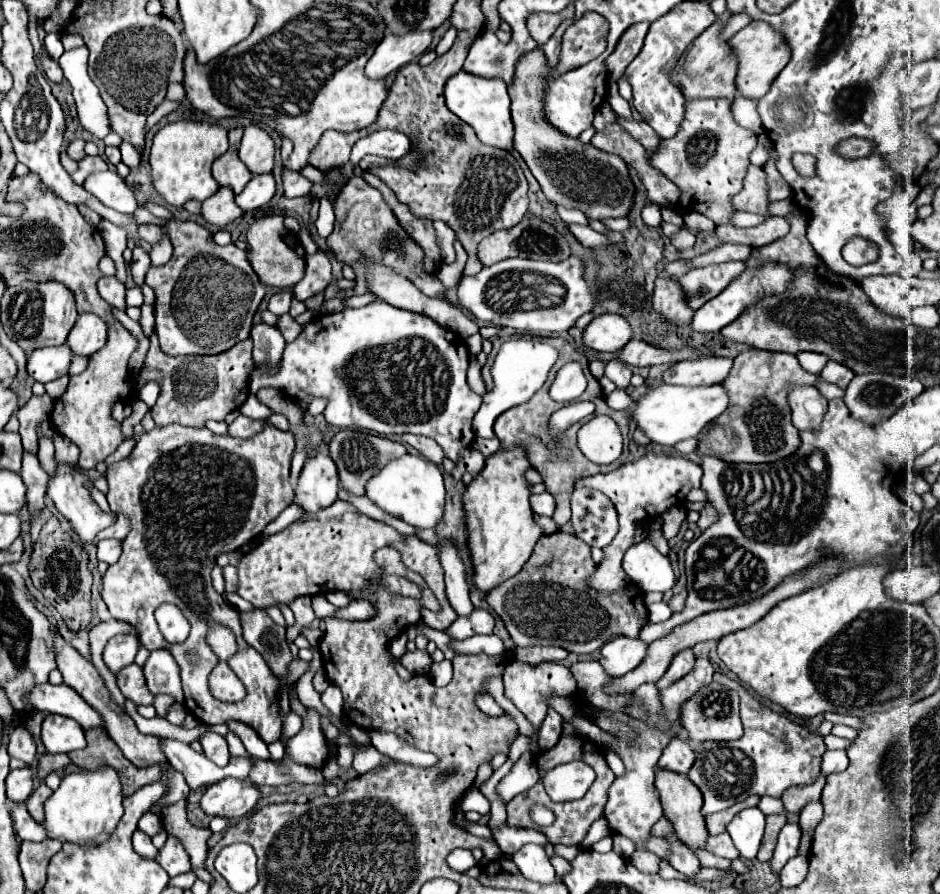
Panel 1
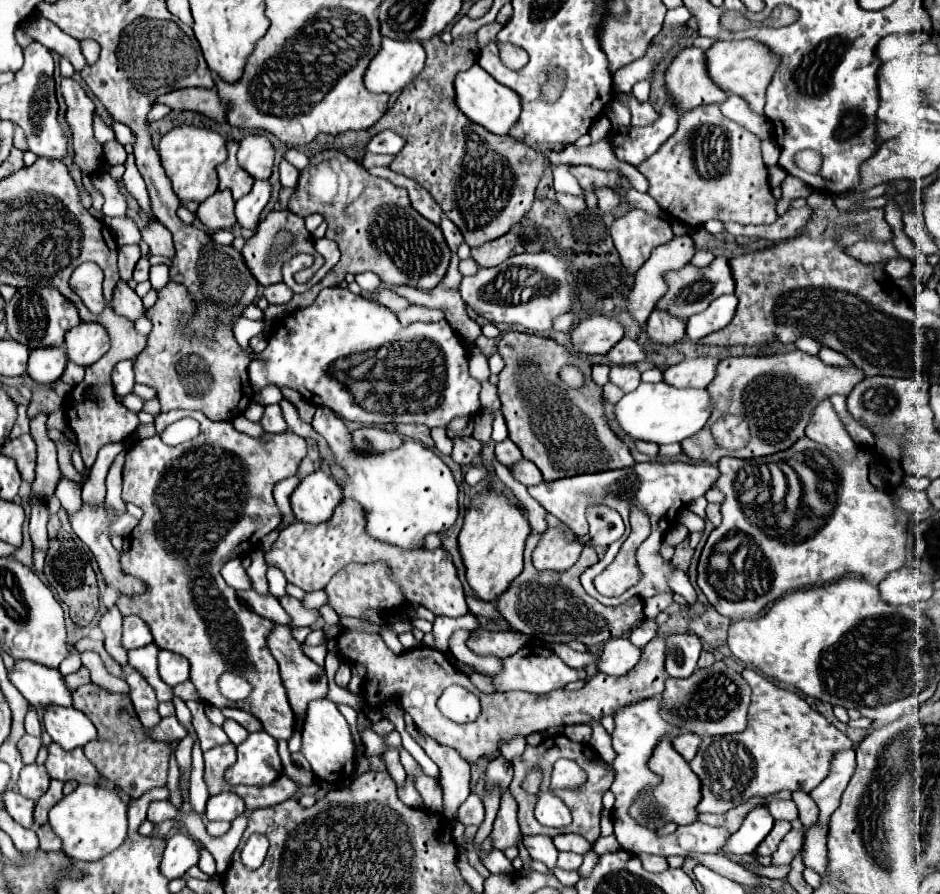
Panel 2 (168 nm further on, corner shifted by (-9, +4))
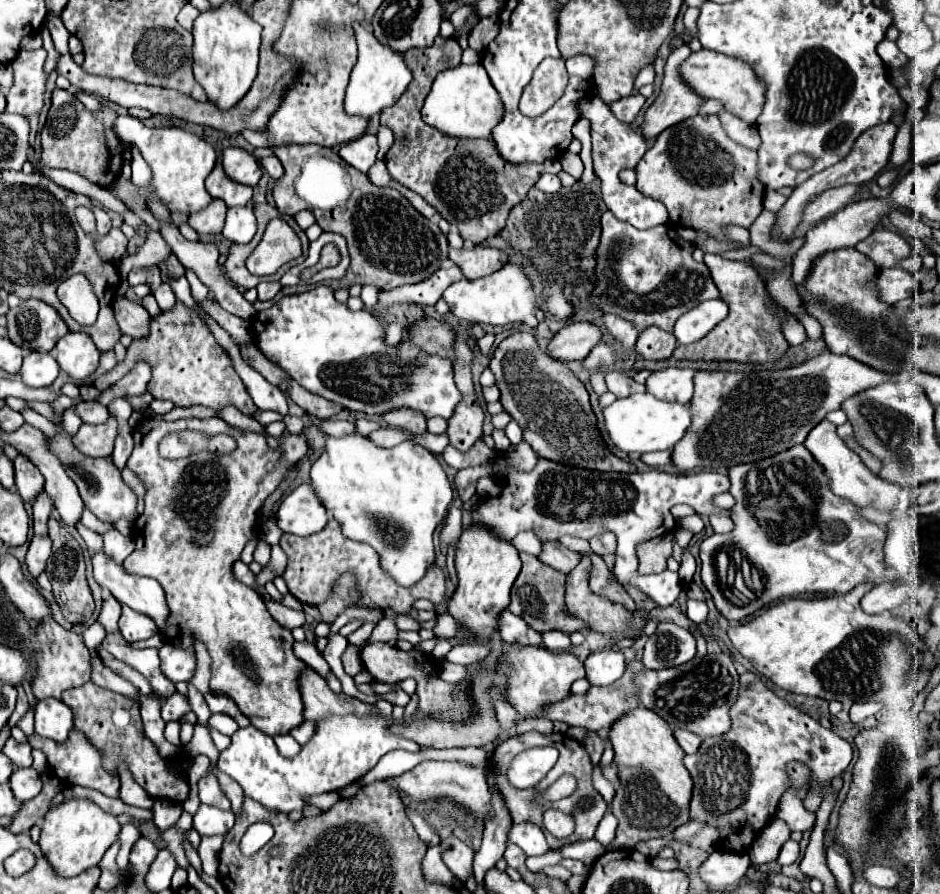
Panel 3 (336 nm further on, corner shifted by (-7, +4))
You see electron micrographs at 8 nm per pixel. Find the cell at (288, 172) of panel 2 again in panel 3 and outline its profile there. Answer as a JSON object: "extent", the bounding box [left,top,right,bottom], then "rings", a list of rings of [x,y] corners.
{"extent":[260,156,284,180],"rings":[[[266,156],[266,158],[260,160],[260,164],[262,164],[262,168],[264,168],[274,180],[284,174],[284,168],[282,168],[282,164],[280,164],[280,160],[278,160],[276,156]]]}

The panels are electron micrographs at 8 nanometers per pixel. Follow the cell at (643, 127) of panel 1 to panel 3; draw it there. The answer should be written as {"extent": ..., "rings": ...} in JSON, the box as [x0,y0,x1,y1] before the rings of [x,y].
{"extent":[610,94,646,124],"rings":[[[632,94],[632,96],[626,96],[624,100],[616,100],[614,104],[610,104],[610,110],[614,112],[614,116],[618,116],[618,120],[630,124],[642,110],[644,100],[646,98],[642,94]]]}

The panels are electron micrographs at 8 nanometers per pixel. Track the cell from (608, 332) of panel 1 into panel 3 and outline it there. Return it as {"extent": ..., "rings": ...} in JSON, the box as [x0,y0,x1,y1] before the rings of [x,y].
{"extent":[546,322,602,360],"rings":[[[572,322],[554,334],[546,354],[554,360],[584,360],[588,352],[600,342],[602,332],[590,322]]]}

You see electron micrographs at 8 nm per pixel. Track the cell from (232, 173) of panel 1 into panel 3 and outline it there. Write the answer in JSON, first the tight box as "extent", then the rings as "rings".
{"extent":[206,162,252,208],"rings":[[[218,162],[216,168],[210,172],[210,176],[206,178],[206,190],[212,198],[224,200],[228,208],[234,206],[246,206],[252,200],[252,188],[250,186],[242,186],[238,182],[232,182],[224,170],[222,164]]]}

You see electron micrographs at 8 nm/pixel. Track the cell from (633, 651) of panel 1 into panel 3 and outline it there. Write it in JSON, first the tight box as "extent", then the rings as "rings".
{"extent":[584,650,626,686],"rings":[[[602,650],[594,652],[584,660],[586,666],[586,680],[592,686],[608,686],[622,678],[626,664],[624,654],[620,650]]]}

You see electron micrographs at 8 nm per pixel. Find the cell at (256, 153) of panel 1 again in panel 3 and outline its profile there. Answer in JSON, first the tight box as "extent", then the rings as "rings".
{"extent":[222,148,262,186],"rings":[[[226,148],[222,152],[222,168],[230,180],[246,186],[256,186],[262,176],[258,160],[242,148]]]}

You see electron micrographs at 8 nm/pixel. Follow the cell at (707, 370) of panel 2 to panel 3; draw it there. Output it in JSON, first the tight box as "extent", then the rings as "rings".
{"extent":[646,368,692,404],"rings":[[[666,368],[652,372],[646,380],[646,390],[666,402],[686,404],[692,400],[692,368]]]}

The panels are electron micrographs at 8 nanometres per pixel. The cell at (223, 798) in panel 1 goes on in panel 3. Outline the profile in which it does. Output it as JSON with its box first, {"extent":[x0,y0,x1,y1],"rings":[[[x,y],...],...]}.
{"extent":[192,804,234,836],"rings":[[[200,804],[192,820],[192,828],[200,836],[220,836],[220,834],[226,834],[232,826],[234,826],[232,812],[224,812],[220,808],[206,806],[206,804]]]}

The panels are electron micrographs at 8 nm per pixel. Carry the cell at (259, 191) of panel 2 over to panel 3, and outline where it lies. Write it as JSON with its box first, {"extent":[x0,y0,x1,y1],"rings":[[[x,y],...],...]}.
{"extent":[222,204,256,244],"rings":[[[252,204],[230,208],[226,214],[226,226],[222,236],[232,244],[246,244],[256,234],[256,218],[252,212]]]}

